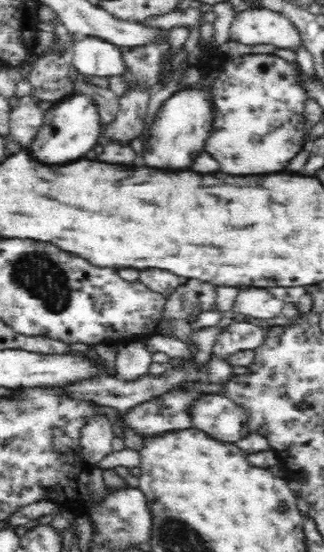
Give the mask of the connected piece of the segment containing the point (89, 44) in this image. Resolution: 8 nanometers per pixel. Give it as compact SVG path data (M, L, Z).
M95 35L79 36L68 61L74 71L88 76L120 76L127 71L122 48Z

